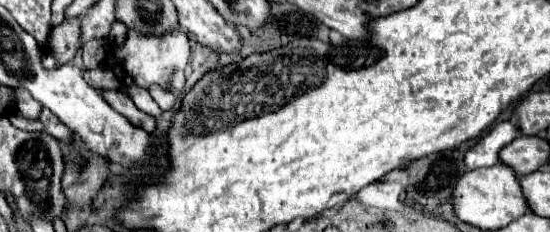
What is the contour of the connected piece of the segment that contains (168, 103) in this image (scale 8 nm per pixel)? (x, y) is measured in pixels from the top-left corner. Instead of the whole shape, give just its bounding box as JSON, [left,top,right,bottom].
[149,87,177,111]

